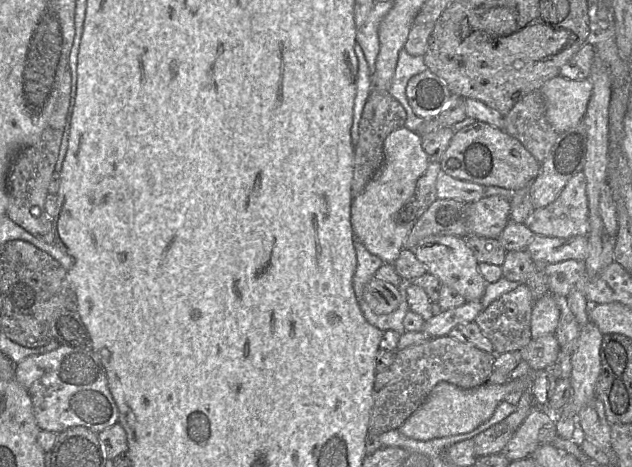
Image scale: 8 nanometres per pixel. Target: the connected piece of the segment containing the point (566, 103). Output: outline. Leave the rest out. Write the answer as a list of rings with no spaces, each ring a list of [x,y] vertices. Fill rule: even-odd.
[[[557,76],[543,85],[547,120],[556,132],[564,133],[583,121],[592,90],[590,78],[577,81]]]

